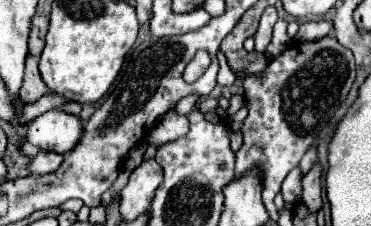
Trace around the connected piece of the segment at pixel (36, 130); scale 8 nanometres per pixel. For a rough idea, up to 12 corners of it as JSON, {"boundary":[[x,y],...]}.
{"boundary":[[63,110],[37,116],[25,140],[57,154],[69,152],[83,132]]}

